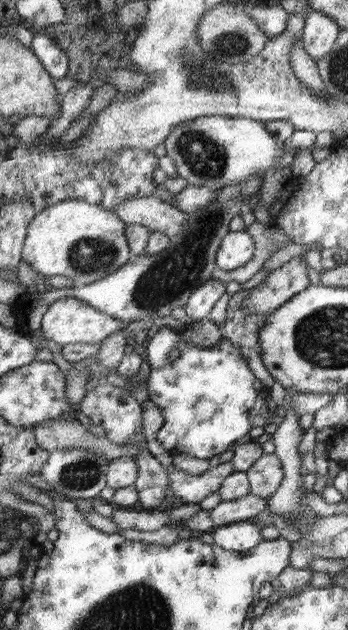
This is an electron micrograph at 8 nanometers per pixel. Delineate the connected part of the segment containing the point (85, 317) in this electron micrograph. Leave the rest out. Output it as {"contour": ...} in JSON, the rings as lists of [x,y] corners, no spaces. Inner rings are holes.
{"contour":[[[64,296],[58,302],[48,307],[42,320],[42,332],[45,338],[53,340],[55,344],[61,346],[68,344],[91,344],[103,341],[109,335],[119,332],[125,327],[123,321],[115,320],[114,317],[107,316],[104,312],[99,312],[93,305],[87,304],[83,300],[77,300],[72,296]]]}

